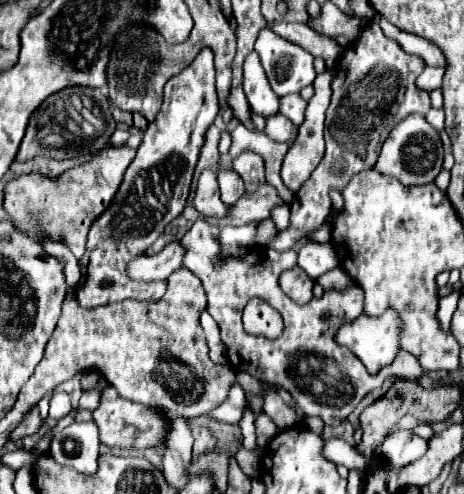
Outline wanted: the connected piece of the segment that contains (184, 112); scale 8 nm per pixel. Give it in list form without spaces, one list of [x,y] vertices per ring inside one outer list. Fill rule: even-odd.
[[[202,48],[190,66],[168,80],[164,88],[164,102],[170,104],[160,110],[156,120],[152,120],[144,130],[136,158],[128,166],[118,194],[90,226],[86,252],[80,258],[82,278],[76,286],[76,298],[82,308],[96,308],[100,304],[120,302],[126,298],[160,300],[166,292],[166,280],[150,282],[150,286],[130,282],[130,278],[126,278],[126,266],[134,258],[146,254],[146,248],[158,240],[166,224],[180,216],[186,206],[206,130],[220,112],[214,88],[214,54],[210,48]],[[104,278],[112,278],[112,290],[104,290],[100,286]]]

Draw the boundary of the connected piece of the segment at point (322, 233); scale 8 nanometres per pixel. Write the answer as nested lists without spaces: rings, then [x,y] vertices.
[[[324,223],[318,230],[310,233],[308,237],[318,243],[326,243],[331,240],[331,225]]]

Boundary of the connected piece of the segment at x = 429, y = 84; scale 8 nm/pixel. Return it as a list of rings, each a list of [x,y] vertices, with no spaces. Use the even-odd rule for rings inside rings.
[[[426,66],[424,72],[418,76],[418,86],[422,90],[436,90],[442,88],[442,76],[444,76],[444,68],[442,66]]]

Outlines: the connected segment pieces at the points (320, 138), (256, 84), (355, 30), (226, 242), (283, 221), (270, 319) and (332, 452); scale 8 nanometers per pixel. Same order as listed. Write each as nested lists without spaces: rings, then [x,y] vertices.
[[[324,70],[322,74],[316,76],[314,96],[308,100],[304,122],[302,122],[302,126],[298,126],[298,136],[296,136],[292,148],[286,152],[286,158],[282,164],[282,180],[292,192],[298,192],[304,186],[304,182],[310,178],[310,174],[314,172],[314,168],[318,166],[318,162],[324,154],[324,120],[326,120],[326,110],[330,106],[330,96],[332,96],[332,80],[334,80],[334,76],[330,70]]]
[[[253,50],[244,62],[243,88],[252,106],[252,112],[260,116],[272,116],[278,112],[278,96],[270,90],[266,82],[266,72],[261,65],[258,53]]]
[[[326,2],[322,4],[322,16],[312,18],[308,26],[312,26],[316,32],[324,36],[344,36],[350,42],[354,42],[354,38],[358,38],[358,34],[362,32],[362,26],[366,26],[366,20],[348,16],[336,4]]]
[[[248,222],[244,226],[224,226],[220,230],[220,254],[226,258],[244,254],[246,250],[254,248],[254,234],[258,230],[258,222]]]
[[[276,204],[270,212],[270,220],[280,226],[280,228],[286,228],[288,226],[288,218],[290,218],[290,212],[288,212],[288,204]]]
[[[252,298],[244,308],[244,330],[246,332],[258,332],[264,338],[278,338],[284,330],[282,316],[262,302],[262,298]]]
[[[326,440],[324,446],[324,456],[328,460],[332,460],[334,464],[344,464],[346,468],[356,468],[356,470],[364,470],[366,468],[366,458],[362,452],[358,452],[356,446],[350,446],[346,440]]]

